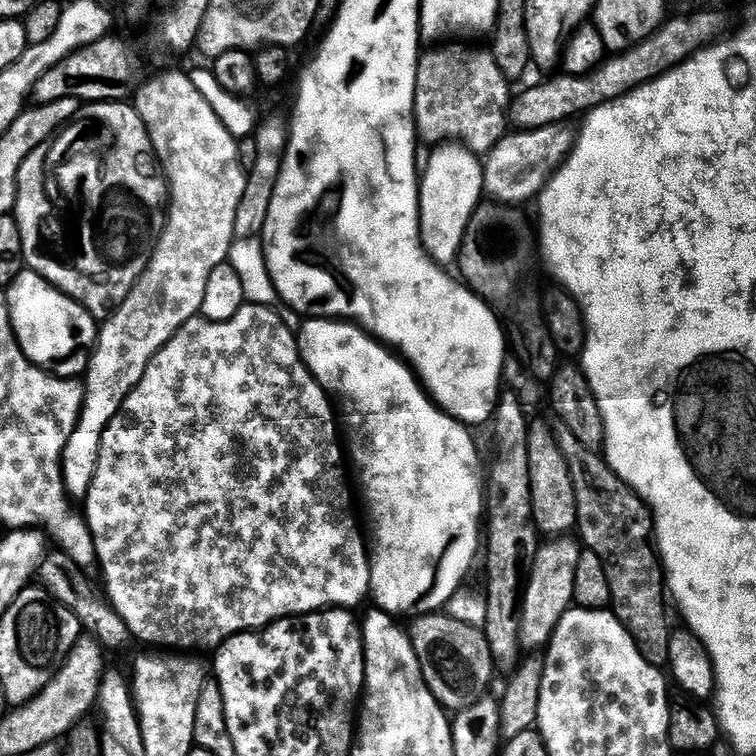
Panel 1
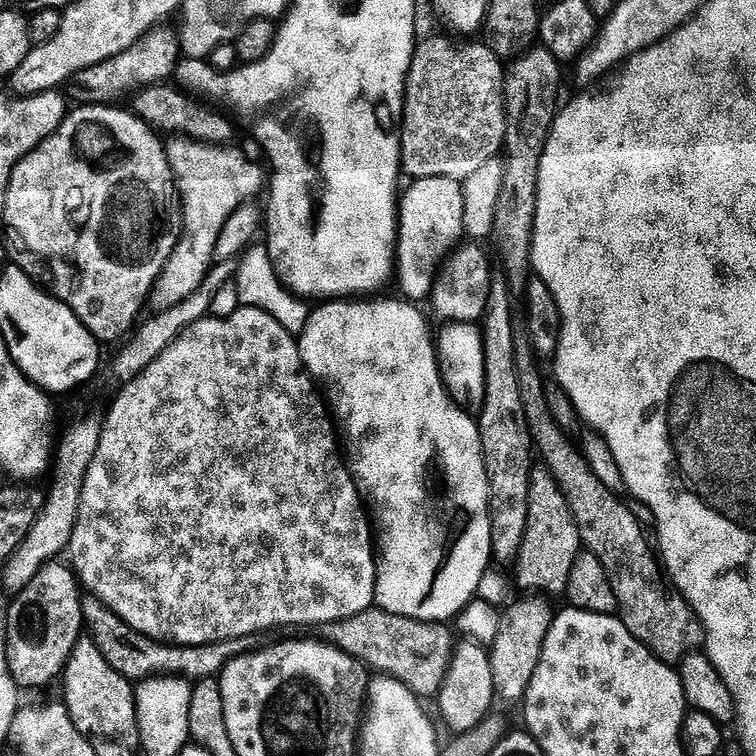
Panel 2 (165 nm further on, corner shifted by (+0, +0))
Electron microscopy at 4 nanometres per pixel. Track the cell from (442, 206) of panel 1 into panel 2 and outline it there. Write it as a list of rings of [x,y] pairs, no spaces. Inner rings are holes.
[[[428,178],[415,181],[408,193],[403,193],[398,204],[398,235],[396,238],[396,262],[394,276],[400,279],[399,295],[409,302],[427,301],[436,284],[438,269],[461,243],[464,231],[464,189],[461,181],[446,178]]]

